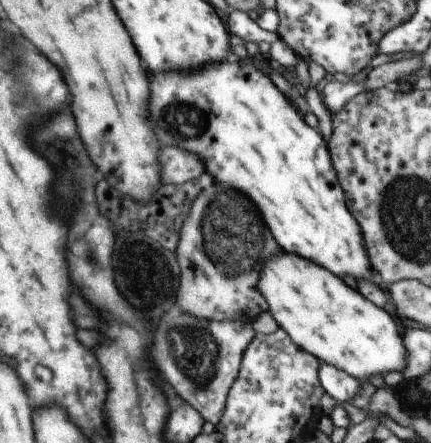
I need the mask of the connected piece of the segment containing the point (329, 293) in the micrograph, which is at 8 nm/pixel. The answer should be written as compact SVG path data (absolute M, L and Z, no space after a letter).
M278 255L270 261L266 261L266 271L260 267L258 290L267 302L268 313L290 336L292 343L314 356L320 365L334 365L336 369L344 371L346 375L352 375L354 379L366 382L370 377L384 377L390 371L401 373L407 365L407 348L403 343L403 333L398 333L398 327L392 318L382 308L365 296L360 295L355 289L350 289L342 279L320 265L314 265L308 259L300 259L296 255Z

